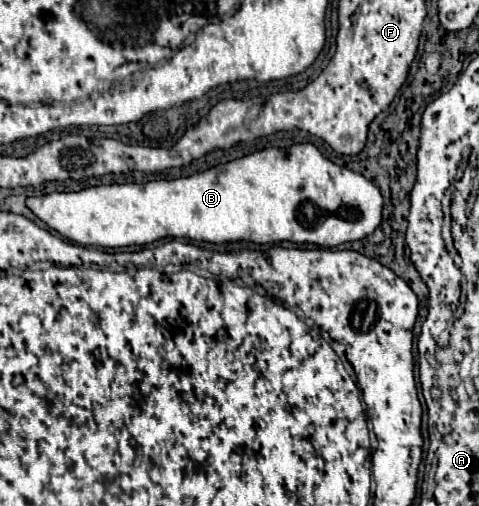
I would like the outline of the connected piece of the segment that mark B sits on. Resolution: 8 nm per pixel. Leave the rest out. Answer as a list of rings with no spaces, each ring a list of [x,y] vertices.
[[[292,145],[290,151],[264,149],[242,159],[218,165],[210,171],[196,173],[186,179],[150,181],[146,185],[98,185],[76,193],[50,193],[44,197],[30,197],[28,207],[48,227],[76,245],[92,245],[104,249],[122,249],[130,245],[148,245],[164,237],[190,239],[206,243],[312,243],[320,247],[338,247],[342,243],[358,241],[374,233],[382,223],[382,195],[378,187],[364,175],[338,167],[328,161],[314,145]]]

